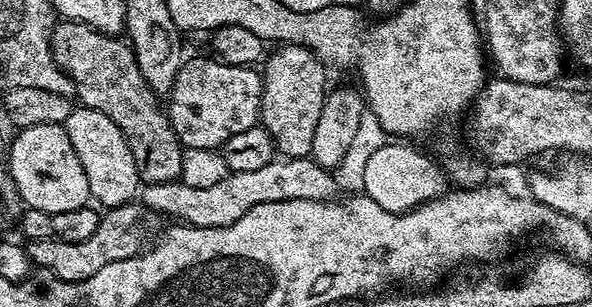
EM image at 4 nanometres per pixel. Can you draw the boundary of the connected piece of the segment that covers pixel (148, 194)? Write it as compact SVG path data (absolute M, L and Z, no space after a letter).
M306 156L276 159L258 171L228 172L227 177L211 187L187 186L183 180L148 185L142 190L141 201L152 214L164 213L167 217L176 217L174 220L184 225L212 229L237 223L237 219L241 219L247 211L263 203L277 203L289 199L326 201L336 189L334 176L312 161L310 156Z

